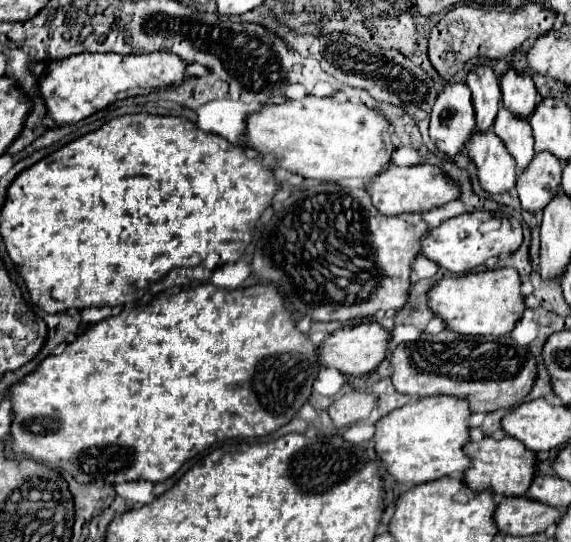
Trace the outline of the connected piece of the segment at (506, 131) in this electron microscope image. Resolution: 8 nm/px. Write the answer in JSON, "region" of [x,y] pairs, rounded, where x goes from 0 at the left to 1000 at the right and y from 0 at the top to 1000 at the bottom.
{"region":[[[877,194],[863,227],[863,242],[881,256],[891,282],[902,290],[909,315],[916,315],[930,301],[930,290],[937,286],[933,275],[937,260],[930,249],[926,223],[898,212],[884,194]]]}

